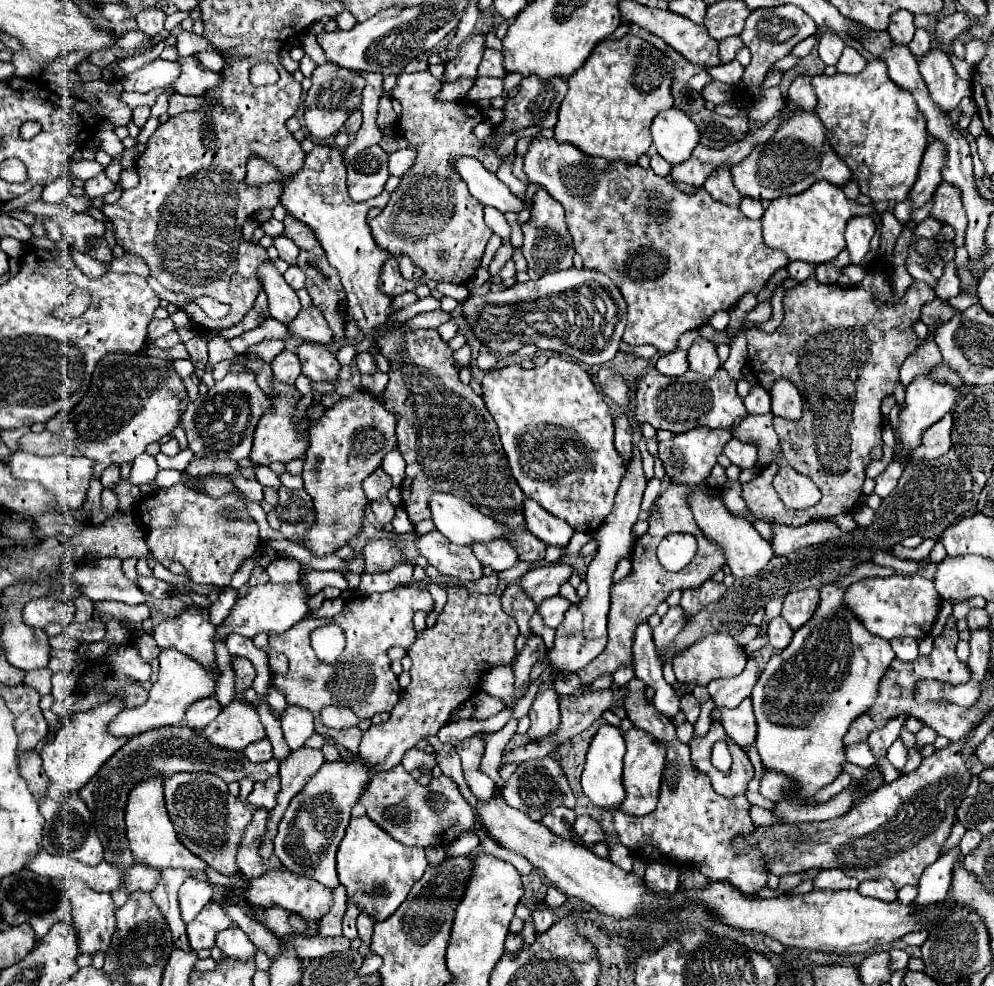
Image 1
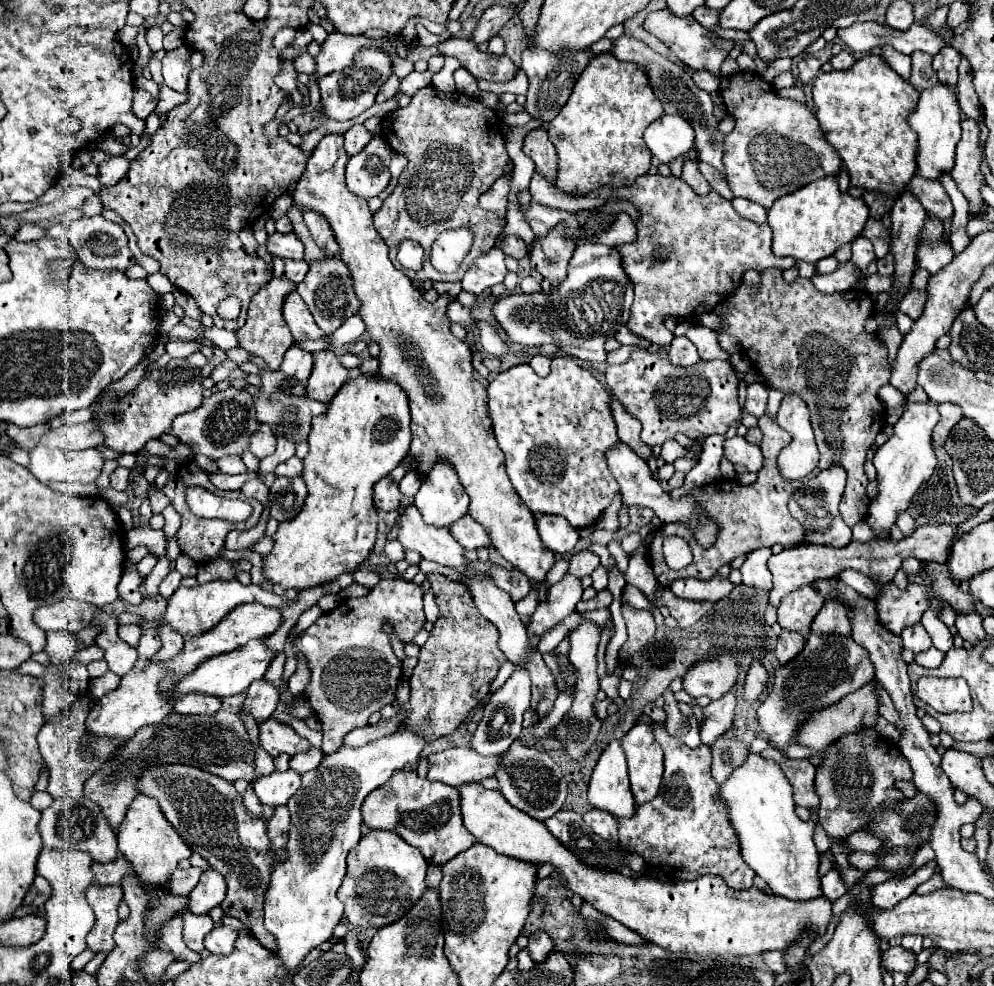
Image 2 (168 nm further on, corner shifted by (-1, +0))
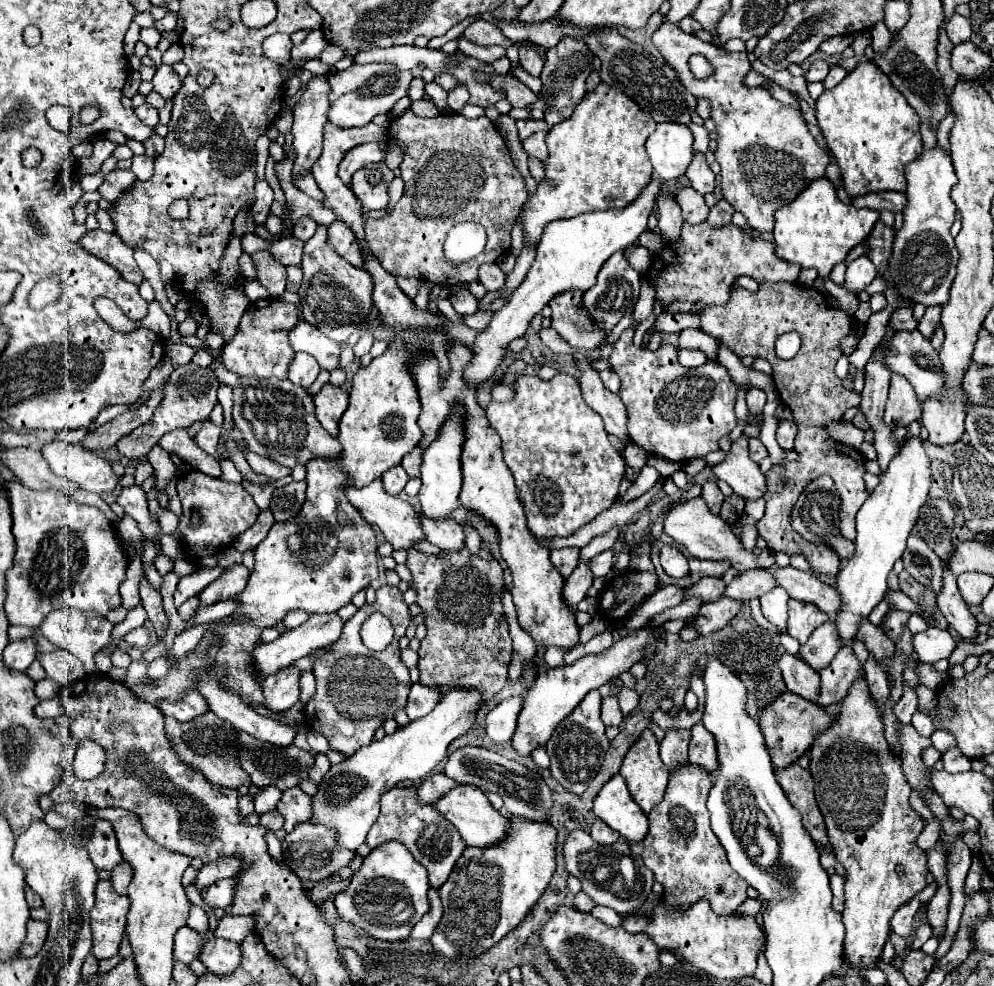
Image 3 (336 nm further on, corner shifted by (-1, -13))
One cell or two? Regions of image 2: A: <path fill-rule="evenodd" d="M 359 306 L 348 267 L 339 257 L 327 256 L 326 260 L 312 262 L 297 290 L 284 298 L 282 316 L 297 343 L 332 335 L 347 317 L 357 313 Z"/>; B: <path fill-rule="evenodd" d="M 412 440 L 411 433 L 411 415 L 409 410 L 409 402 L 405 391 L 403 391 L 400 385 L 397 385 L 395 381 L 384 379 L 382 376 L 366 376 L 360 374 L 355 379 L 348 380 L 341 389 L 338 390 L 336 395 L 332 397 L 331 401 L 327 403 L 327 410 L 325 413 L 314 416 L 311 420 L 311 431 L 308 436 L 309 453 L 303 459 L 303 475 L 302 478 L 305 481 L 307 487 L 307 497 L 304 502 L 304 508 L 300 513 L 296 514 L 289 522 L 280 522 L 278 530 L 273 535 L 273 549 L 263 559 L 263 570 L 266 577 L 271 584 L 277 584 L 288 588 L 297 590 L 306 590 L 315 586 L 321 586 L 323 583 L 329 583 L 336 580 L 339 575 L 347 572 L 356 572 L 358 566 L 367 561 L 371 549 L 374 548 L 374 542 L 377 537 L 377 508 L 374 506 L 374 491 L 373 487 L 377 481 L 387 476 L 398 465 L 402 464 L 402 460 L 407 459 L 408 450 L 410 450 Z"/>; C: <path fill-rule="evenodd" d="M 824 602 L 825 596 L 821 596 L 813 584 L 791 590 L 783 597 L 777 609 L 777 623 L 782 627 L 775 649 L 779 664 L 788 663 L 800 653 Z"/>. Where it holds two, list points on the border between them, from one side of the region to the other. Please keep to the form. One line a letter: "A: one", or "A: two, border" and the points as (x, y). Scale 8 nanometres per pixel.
A: two, border (297, 290), (296, 292), (313, 317), (313, 321), (325, 334)
B: one
C: two, border (782, 628), (795, 630), (806, 636)

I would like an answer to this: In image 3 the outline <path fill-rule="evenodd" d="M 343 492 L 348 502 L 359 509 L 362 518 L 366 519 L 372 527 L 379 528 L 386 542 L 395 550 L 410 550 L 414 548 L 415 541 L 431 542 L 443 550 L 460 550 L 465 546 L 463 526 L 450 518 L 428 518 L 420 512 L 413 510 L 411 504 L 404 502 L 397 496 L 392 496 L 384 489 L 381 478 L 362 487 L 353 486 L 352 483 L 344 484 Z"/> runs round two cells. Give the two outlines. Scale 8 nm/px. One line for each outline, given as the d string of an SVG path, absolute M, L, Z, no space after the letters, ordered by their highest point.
M377 478L377 480L362 487L353 486L352 483L344 484L343 492L348 502L359 509L362 518L366 519L366 522L372 527L379 528L386 538L385 541L392 545L394 551L407 551L414 548L415 541L425 541L425 534L418 520L418 512L413 510L408 502L388 494L381 478Z
M417 513L420 527L425 534L425 541L431 542L443 550L460 550L465 546L463 526L450 518L428 518Z

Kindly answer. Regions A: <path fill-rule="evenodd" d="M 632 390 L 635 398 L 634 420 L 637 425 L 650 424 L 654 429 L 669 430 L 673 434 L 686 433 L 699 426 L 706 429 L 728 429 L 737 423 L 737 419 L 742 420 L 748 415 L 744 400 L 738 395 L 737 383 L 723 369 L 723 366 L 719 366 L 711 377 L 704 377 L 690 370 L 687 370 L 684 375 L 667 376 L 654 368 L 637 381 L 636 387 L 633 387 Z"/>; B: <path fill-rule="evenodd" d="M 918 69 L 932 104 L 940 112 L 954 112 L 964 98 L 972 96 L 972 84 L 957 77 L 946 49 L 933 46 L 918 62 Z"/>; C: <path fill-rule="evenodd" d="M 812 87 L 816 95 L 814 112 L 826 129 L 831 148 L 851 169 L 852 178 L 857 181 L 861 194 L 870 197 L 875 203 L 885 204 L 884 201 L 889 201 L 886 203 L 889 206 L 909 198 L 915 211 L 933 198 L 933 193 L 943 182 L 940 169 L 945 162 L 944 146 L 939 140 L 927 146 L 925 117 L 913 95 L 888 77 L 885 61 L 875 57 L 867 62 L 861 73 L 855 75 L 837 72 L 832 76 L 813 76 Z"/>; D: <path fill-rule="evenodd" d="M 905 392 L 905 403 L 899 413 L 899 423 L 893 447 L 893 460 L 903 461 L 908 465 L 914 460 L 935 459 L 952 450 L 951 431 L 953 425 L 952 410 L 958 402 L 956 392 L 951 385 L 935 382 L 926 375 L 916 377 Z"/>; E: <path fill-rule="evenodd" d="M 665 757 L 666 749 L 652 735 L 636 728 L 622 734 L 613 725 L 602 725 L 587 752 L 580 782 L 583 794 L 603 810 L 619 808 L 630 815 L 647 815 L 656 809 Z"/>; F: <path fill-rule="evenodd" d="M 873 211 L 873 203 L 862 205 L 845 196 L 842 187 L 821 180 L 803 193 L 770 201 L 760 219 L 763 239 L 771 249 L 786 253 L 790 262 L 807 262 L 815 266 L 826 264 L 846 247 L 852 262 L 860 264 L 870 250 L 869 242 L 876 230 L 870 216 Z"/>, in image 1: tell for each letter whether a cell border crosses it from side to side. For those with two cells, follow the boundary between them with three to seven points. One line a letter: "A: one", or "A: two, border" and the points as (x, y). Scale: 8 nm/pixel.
A: one
B: one
C: two, border (928, 146), (921, 157), (914, 182), (907, 194), (908, 197)
D: two, border (951, 412), (933, 423), (922, 434), (921, 443), (912, 452), (913, 458)
E: two, border (622, 734), (625, 746), (622, 770), (622, 784), (625, 796), (618, 807)
F: two, border (869, 216), (853, 216), (846, 223), (843, 233), (846, 246)

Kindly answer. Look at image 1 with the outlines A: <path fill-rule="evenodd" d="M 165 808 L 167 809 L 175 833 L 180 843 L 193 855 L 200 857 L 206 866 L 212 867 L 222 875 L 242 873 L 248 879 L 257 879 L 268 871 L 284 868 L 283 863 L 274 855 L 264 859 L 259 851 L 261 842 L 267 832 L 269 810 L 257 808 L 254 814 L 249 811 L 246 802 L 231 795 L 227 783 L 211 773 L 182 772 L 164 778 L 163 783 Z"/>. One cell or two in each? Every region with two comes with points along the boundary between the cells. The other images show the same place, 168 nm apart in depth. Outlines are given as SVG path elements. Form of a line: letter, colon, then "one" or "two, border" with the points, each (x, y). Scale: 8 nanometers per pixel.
A: two, border (253, 814), (250, 823), (245, 828), (235, 857), (240, 872)

